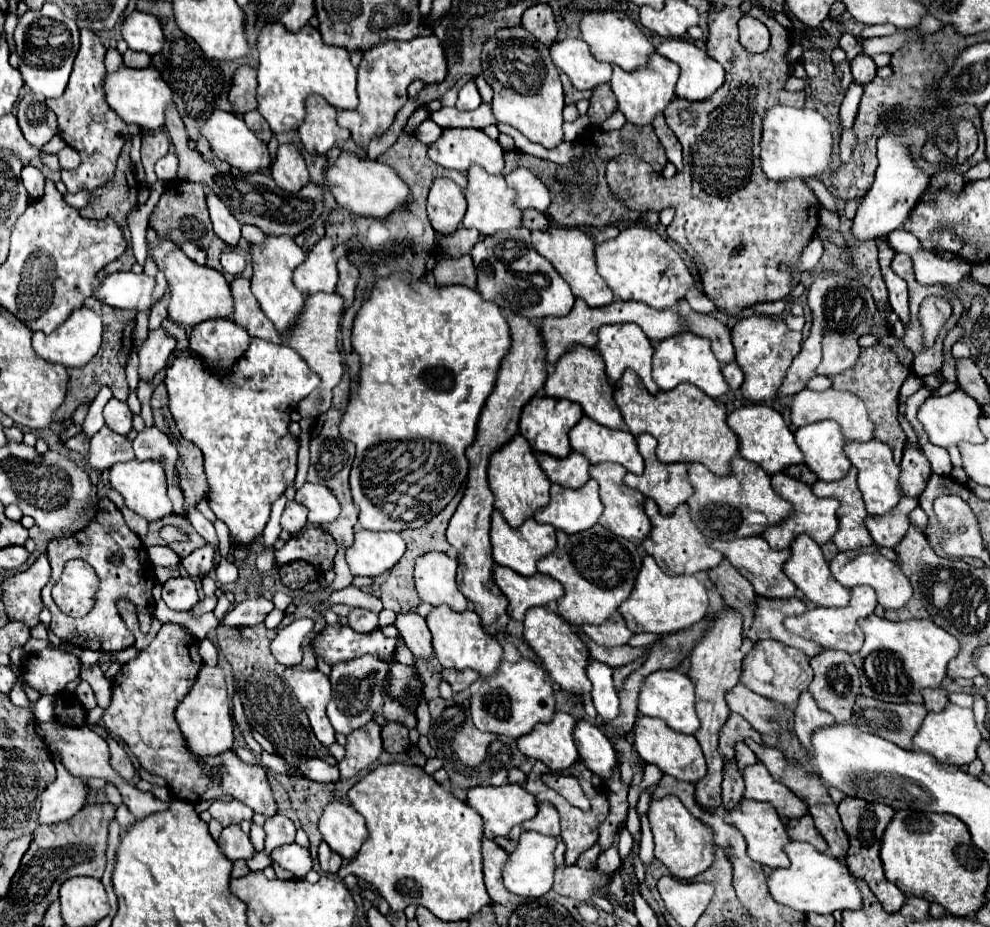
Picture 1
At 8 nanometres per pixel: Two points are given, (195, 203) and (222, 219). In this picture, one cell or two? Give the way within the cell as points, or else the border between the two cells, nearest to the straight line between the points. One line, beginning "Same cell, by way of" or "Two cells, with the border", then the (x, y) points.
Two cells, with the border (206, 194), (206, 204), (210, 213), (212, 228), (215, 230), (216, 236), (219, 236), (220, 240), (225, 241), (231, 247)

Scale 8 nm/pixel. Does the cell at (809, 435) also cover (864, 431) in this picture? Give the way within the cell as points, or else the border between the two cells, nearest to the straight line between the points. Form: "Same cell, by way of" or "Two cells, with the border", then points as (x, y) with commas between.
Two cells, with the border (799, 428), (811, 423), (818, 423), (819, 421), (833, 420), (836, 421), (836, 424), (840, 425), (843, 435), (848, 442)

